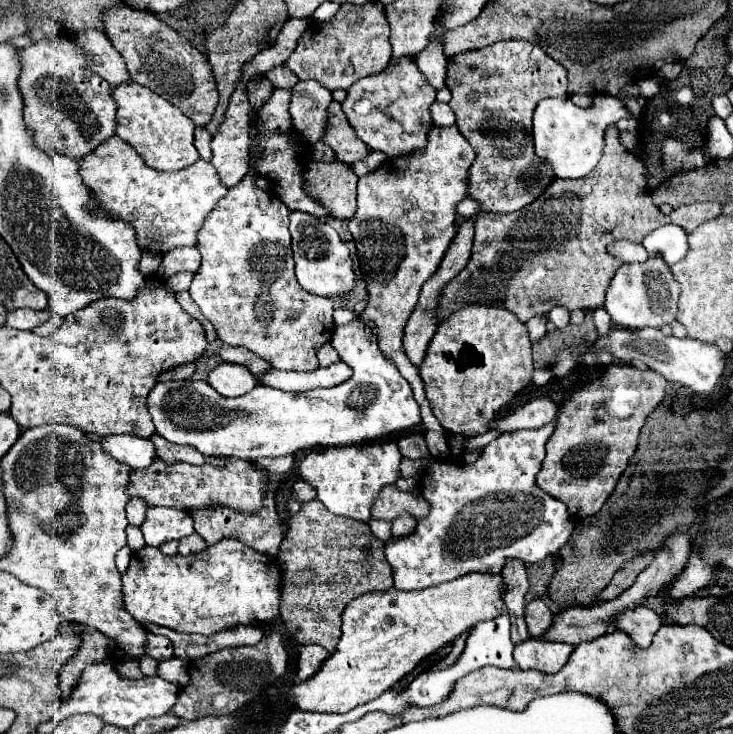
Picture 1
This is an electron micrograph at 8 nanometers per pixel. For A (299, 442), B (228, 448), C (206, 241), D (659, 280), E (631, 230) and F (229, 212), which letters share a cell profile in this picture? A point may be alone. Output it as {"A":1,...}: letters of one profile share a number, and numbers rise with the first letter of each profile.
{"A":1,"B":1,"C":2,"D":3,"E":4,"F":2}

